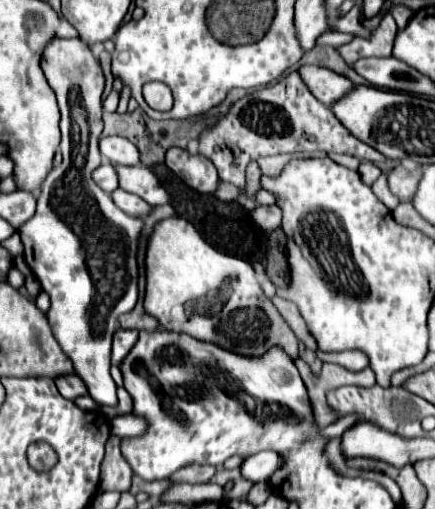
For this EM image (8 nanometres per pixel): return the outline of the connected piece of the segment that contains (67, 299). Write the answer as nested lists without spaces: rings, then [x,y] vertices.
[[[55,39],[47,45],[43,55],[43,73],[57,95],[57,103],[61,109],[61,153],[63,163],[53,167],[47,175],[41,193],[37,197],[35,215],[19,227],[21,241],[25,245],[25,261],[31,267],[33,275],[39,279],[43,291],[51,297],[51,309],[47,311],[47,319],[51,331],[73,361],[75,373],[87,385],[89,395],[101,405],[117,405],[117,387],[111,379],[111,339],[119,329],[117,317],[131,311],[137,303],[137,239],[141,231],[141,221],[137,217],[125,215],[91,179],[91,171],[99,167],[99,137],[103,131],[101,119],[101,95],[105,89],[105,77],[99,61],[91,53],[89,45],[81,39]]]

